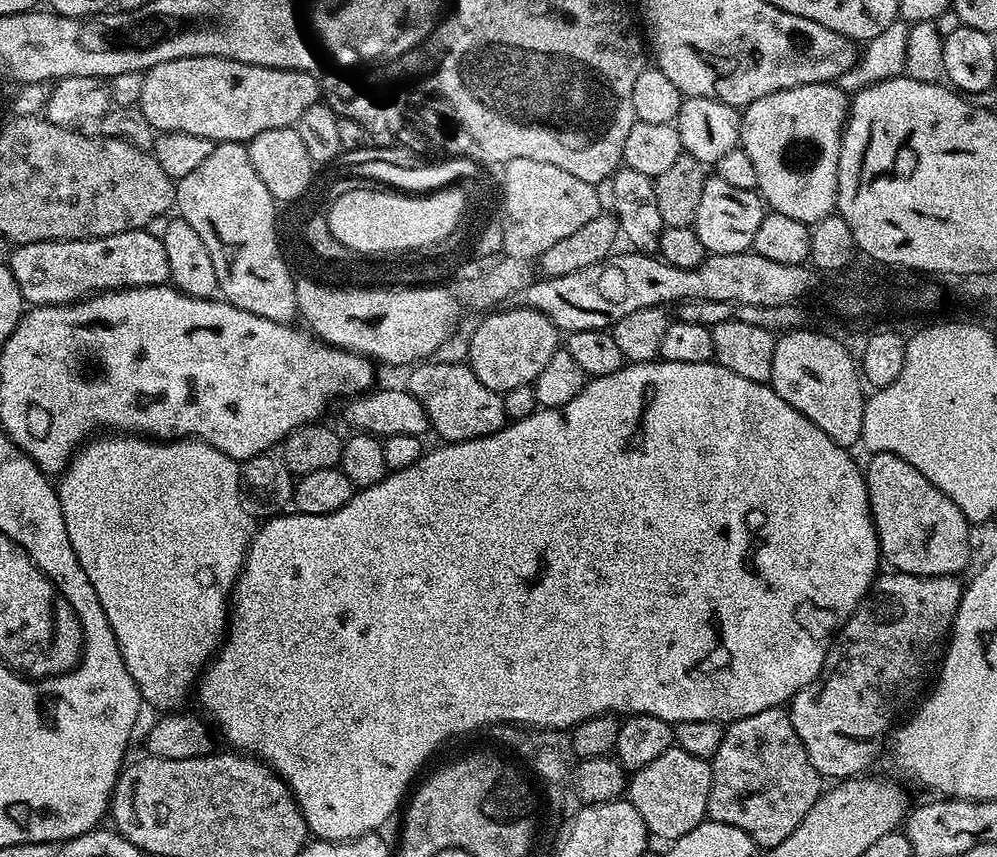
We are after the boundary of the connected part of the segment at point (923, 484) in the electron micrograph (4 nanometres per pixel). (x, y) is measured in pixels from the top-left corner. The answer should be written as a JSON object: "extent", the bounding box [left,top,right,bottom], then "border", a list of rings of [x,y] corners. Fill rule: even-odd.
{"extent":[863,452,973,576],"border":[[[878,452],[871,459],[863,474],[883,563],[889,569],[915,576],[960,574],[972,556],[973,532],[962,510],[893,452]]]}

